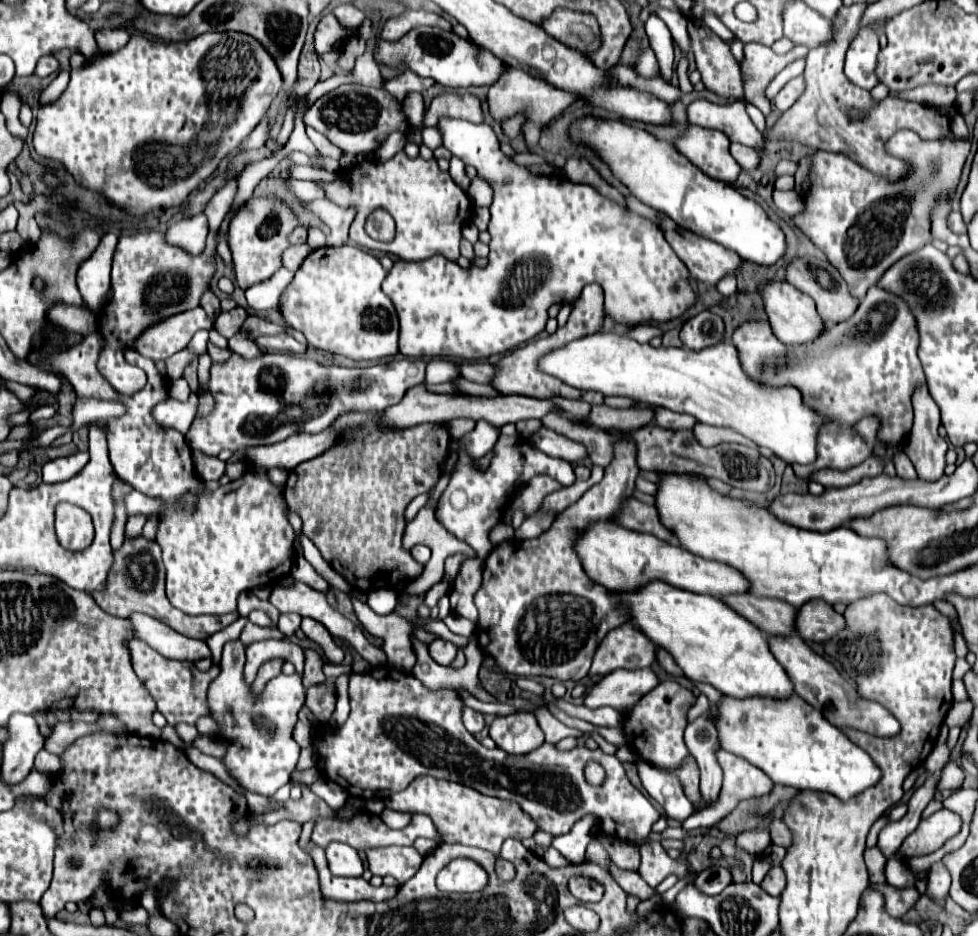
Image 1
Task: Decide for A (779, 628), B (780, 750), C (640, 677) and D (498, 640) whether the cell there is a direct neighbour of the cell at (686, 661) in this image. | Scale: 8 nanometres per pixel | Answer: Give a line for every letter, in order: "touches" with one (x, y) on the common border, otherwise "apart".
A: touches (742, 616)
B: touches (759, 696)
C: apart
D: touches (622, 606)

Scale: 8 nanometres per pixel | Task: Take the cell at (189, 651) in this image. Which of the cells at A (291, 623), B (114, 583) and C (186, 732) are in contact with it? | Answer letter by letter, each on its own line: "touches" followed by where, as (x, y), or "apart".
A: apart
B: touches (166, 625)
C: apart

